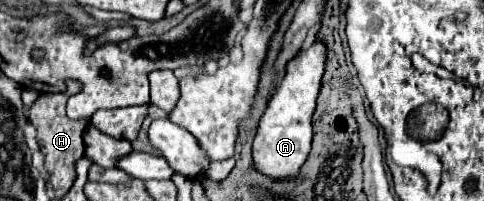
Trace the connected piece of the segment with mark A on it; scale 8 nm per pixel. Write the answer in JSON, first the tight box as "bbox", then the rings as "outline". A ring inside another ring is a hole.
{"bbox":[253,41,325,181],"outline":[[[315,41],[305,53],[291,59],[287,73],[271,97],[253,141],[253,167],[273,181],[295,179],[311,151],[311,115],[325,67],[325,45]]]}

